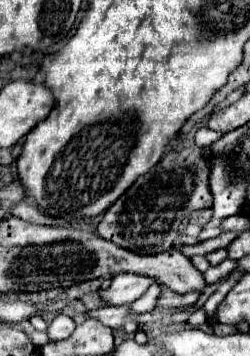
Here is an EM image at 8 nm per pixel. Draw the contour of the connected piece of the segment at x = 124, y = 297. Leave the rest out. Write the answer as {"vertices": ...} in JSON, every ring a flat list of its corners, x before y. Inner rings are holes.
{"vertices":[[121,272,111,280,111,286,107,290,99,290,99,294,111,306,123,306,141,298,151,284,153,284,151,276,143,276,135,272]]}

